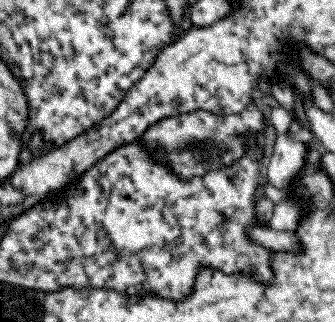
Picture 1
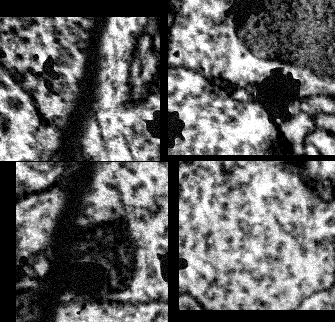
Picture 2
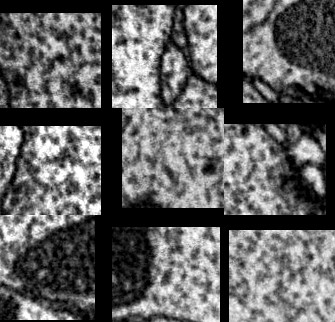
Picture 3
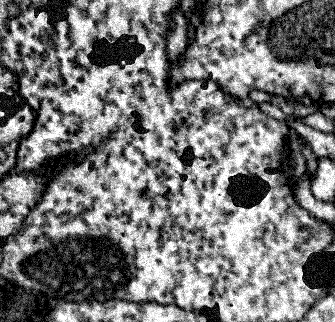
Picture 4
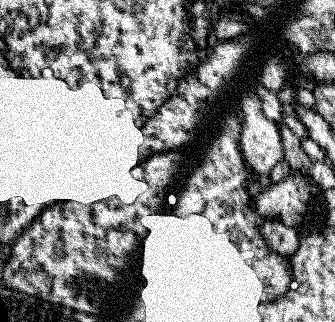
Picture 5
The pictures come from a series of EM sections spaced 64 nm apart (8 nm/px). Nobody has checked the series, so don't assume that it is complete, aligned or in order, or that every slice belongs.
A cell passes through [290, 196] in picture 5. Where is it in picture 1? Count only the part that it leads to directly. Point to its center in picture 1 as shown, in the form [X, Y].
[287, 213]

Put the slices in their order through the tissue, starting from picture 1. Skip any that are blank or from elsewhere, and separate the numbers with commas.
1, 5, 4, 2, 3

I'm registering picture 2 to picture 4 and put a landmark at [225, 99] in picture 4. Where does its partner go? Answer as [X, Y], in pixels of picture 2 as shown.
[204, 89]

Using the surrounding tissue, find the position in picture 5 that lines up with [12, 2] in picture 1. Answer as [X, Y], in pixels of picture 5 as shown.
[24, 10]

